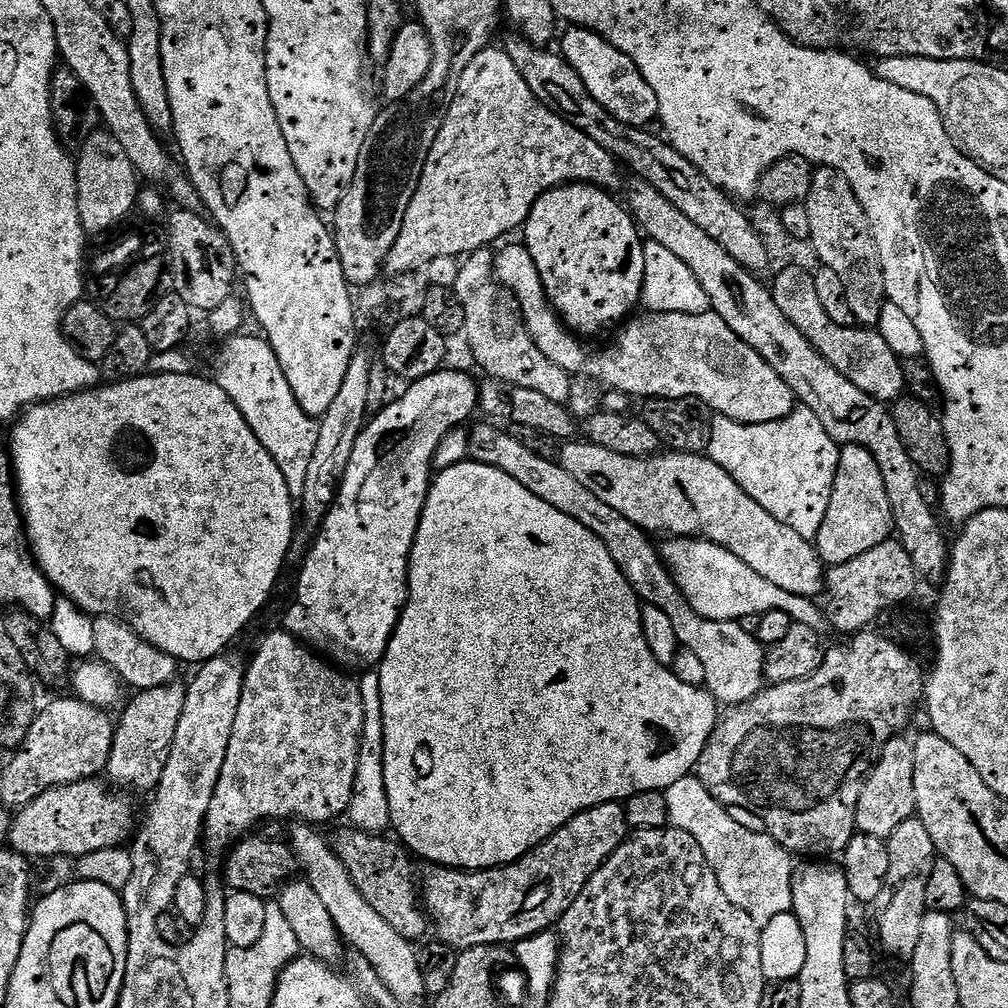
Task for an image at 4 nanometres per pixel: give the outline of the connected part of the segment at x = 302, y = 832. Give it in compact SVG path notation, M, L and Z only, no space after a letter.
M297 823L290 832L290 847L297 865L304 867L303 875L315 892L322 897L326 910L330 910L330 918L334 918L334 926L340 931L341 939L364 956L366 963L372 967L380 984L400 1004L412 1004L415 1000L425 999L423 975L419 972L419 958L413 941L402 938L390 922L384 921L374 906L358 894L358 886L350 878L346 866L336 857L332 845L327 839L319 836L317 829L311 824Z

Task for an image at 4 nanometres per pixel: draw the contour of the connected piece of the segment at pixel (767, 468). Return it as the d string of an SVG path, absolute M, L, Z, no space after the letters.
M798 406L789 416L774 422L743 424L713 415L706 455L711 458L766 514L774 514L782 526L790 526L802 538L815 541L822 518L830 507L834 474L838 474L841 445L826 434L814 410Z

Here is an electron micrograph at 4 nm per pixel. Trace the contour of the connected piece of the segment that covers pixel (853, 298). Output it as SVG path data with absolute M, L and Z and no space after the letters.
M817 167L812 173L806 207L810 218L810 245L816 251L819 263L842 278L842 287L846 289L850 310L854 310L856 324L879 325L882 306L886 302L882 258L866 210L862 210L862 202L858 202L850 182L846 182L838 170Z

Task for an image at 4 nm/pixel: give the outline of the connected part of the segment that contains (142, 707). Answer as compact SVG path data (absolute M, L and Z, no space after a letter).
M173 682L166 686L151 688L145 692L137 691L136 696L128 705L123 705L124 713L120 720L115 721L116 733L114 734L114 746L110 750L106 776L109 781L113 780L115 787L120 790L133 788L136 792L155 793L160 786L162 770L166 770L166 762L170 758L170 749L174 746L174 734L178 734L178 722L182 718L182 706L186 706L187 687L183 683Z

